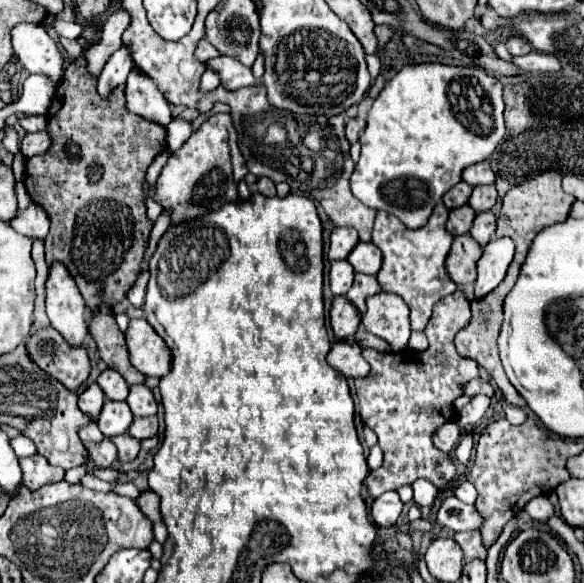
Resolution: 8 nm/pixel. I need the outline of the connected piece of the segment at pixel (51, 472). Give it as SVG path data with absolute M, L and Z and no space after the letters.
M41 455L20 458L19 463L21 463L21 471L23 471L23 485L31 491L35 491L47 483L61 481L65 475L65 471L61 467L51 467L47 463L47 459L43 459Z

